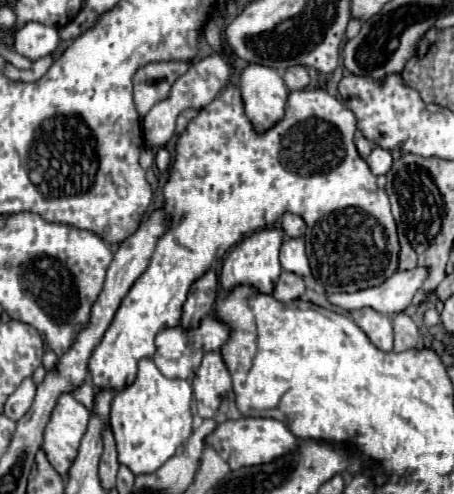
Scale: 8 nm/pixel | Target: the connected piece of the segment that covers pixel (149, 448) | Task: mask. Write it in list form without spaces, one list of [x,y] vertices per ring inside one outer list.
[[[141,359],[135,381],[115,393],[111,403],[111,431],[117,443],[119,463],[127,465],[135,475],[157,471],[171,459],[179,445],[191,437],[191,401],[193,389],[189,381],[165,377],[153,359]]]

